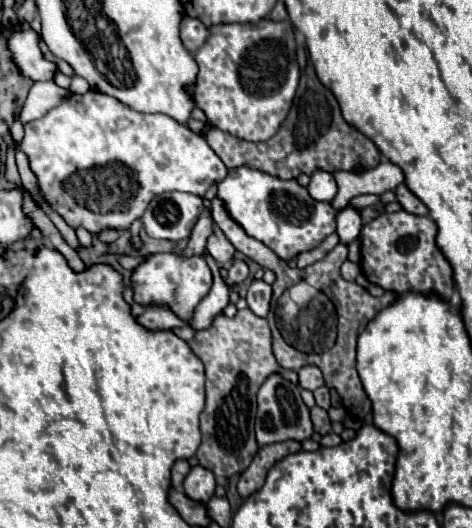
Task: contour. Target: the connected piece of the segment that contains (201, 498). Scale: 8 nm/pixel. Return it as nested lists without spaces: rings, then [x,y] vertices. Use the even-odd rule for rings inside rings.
[[[195,466],[187,474],[183,488],[191,500],[195,500],[199,504],[207,504],[209,498],[215,494],[215,476],[209,470]]]

